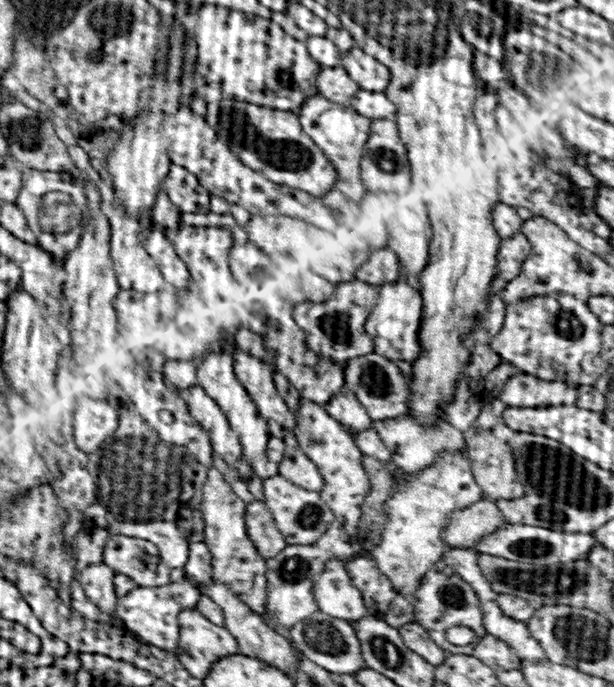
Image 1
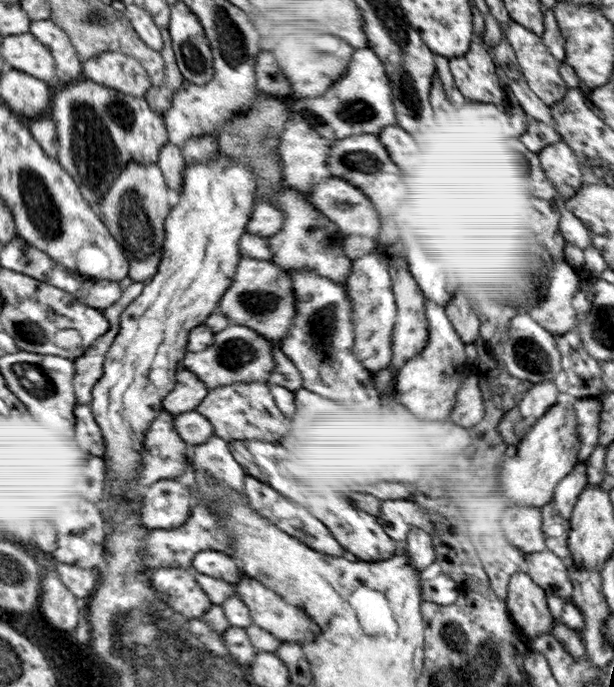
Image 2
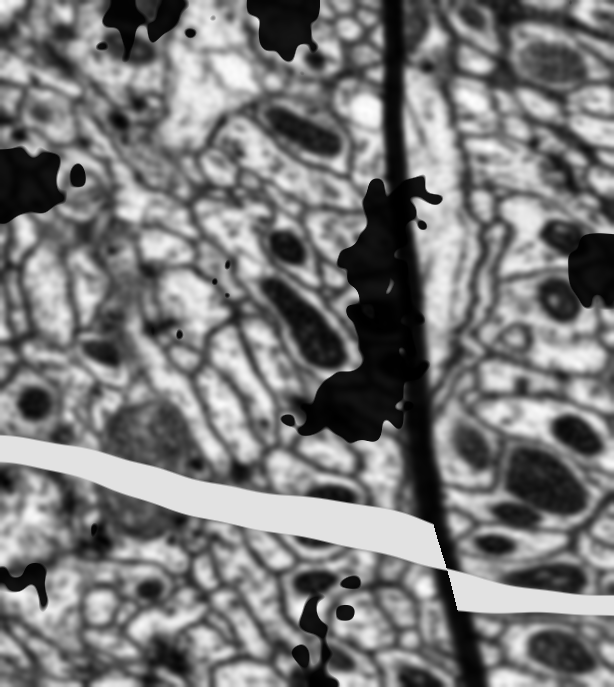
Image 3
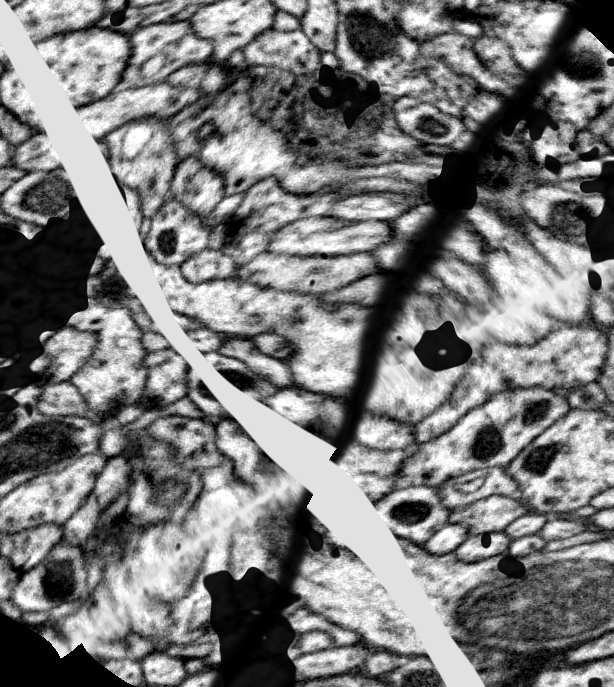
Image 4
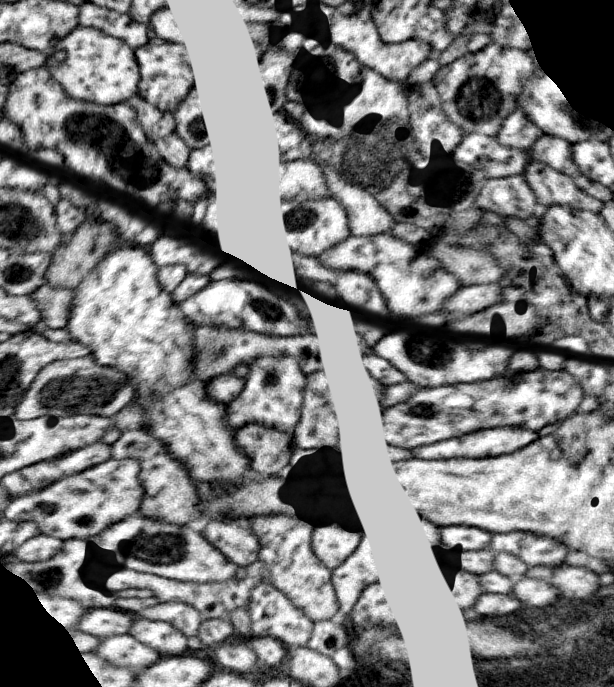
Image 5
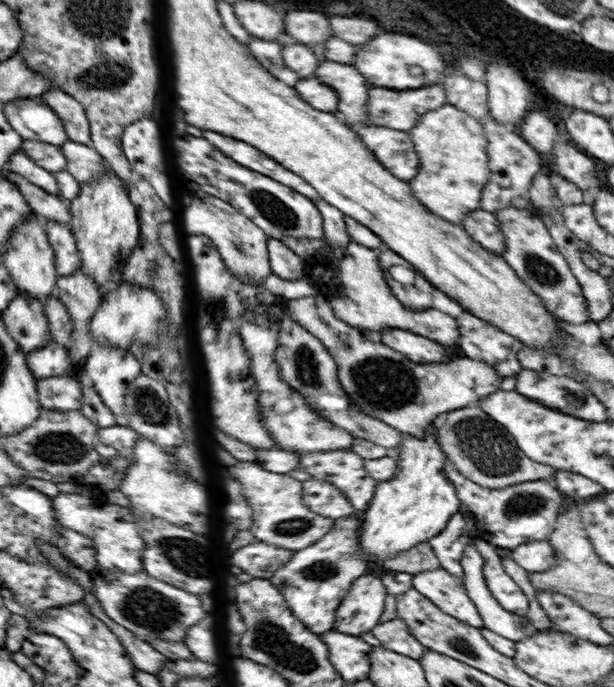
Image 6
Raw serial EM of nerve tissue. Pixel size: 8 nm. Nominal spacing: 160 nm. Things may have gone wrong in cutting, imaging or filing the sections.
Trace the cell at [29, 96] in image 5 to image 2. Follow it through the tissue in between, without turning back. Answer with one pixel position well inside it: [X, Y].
[409, 61]

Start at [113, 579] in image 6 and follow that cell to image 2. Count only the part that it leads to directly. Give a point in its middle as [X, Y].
[537, 134]

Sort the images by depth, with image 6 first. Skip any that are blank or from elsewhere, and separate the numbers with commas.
6, 5, 2, 3, 1, 4

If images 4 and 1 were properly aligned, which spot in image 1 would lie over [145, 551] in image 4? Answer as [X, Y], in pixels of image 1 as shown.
[543, 336]

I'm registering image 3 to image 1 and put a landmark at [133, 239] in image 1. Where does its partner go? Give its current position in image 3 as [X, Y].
[162, 210]

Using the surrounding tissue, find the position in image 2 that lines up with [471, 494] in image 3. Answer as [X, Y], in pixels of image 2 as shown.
[143, 152]

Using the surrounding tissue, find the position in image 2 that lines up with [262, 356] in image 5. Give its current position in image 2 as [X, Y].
[238, 340]

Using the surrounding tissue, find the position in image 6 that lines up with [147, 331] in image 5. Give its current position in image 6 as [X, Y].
[417, 446]

